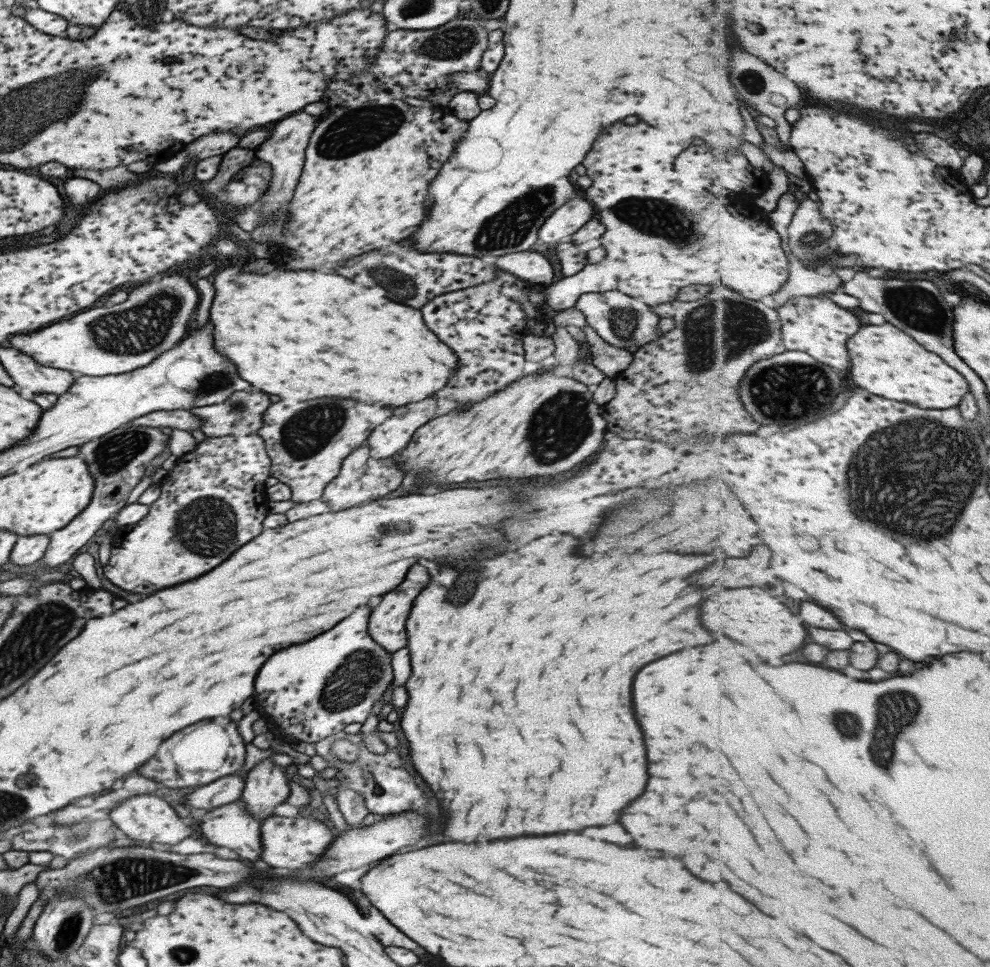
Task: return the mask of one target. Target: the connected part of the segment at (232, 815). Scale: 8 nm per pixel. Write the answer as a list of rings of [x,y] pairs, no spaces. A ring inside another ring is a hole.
[[[238,800],[207,811],[200,819],[200,828],[212,844],[234,850],[242,860],[258,860],[262,850],[260,824],[244,806]]]

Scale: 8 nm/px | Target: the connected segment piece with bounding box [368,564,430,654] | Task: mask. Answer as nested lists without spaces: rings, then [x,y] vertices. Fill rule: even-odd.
[[[414,564],[412,570],[408,570],[406,580],[388,592],[372,612],[368,624],[371,638],[390,654],[407,646],[406,618],[414,598],[428,584],[428,578],[426,568]]]

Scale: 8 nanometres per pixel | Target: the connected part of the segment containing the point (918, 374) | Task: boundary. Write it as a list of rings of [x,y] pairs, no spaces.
[[[894,324],[866,326],[850,340],[850,354],[854,360],[854,380],[872,394],[886,396],[900,402],[914,402],[924,408],[954,408],[970,394],[970,384],[956,368],[942,356],[926,350],[914,336],[896,328]]]

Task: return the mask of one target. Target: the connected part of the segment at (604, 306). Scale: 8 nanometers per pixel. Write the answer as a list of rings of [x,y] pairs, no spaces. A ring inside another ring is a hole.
[[[588,292],[581,294],[575,303],[575,308],[585,314],[587,324],[589,324],[602,340],[612,343],[614,346],[628,350],[630,346],[646,346],[656,337],[662,337],[663,334],[656,331],[660,317],[652,311],[651,307],[645,302],[640,304],[636,300],[636,294],[630,298],[630,294],[624,298],[624,308],[610,310],[610,294],[608,292]],[[610,314],[624,314],[624,316],[610,316]]]

